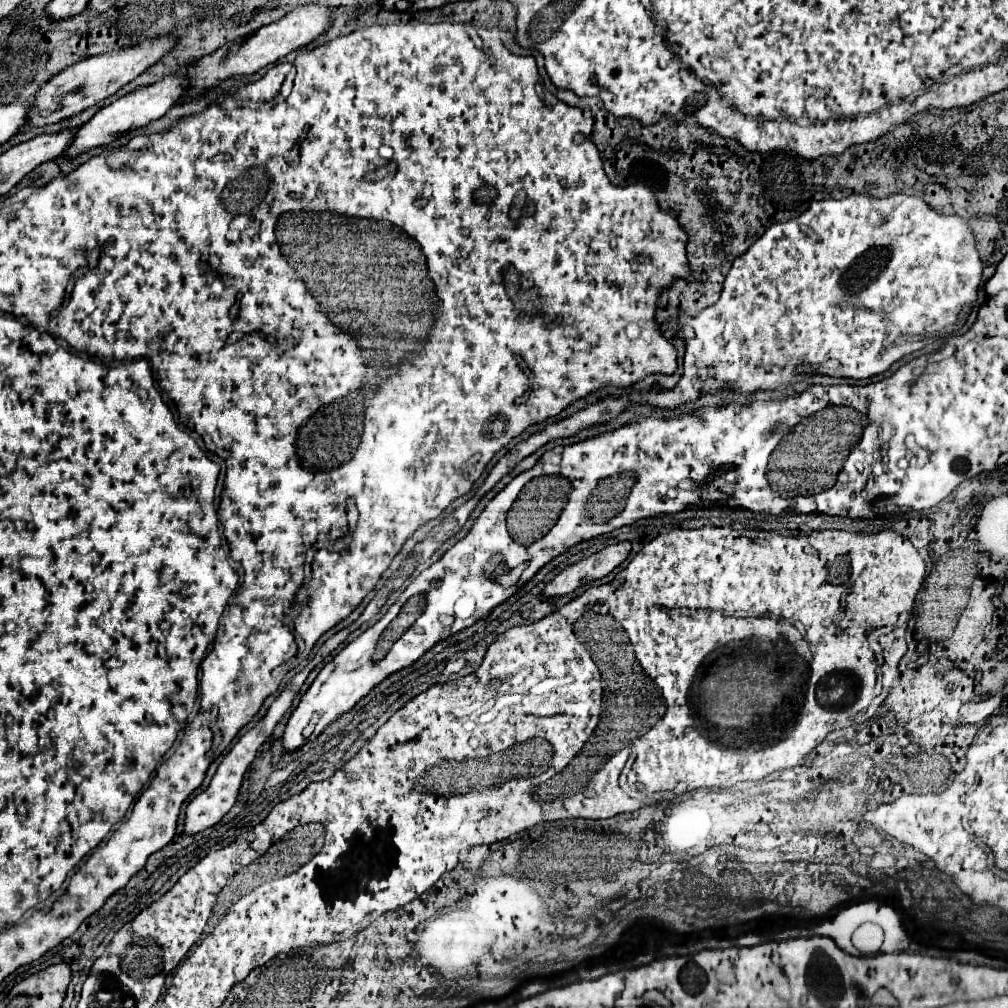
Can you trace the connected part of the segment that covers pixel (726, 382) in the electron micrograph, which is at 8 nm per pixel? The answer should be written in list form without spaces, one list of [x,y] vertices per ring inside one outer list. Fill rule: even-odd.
[[[852,194],[848,198],[842,198],[842,200],[820,200],[820,202],[814,202],[804,214],[800,214],[798,218],[794,220],[788,220],[788,222],[778,222],[774,224],[772,228],[768,228],[760,240],[756,240],[746,254],[738,256],[726,276],[726,282],[724,282],[724,290],[720,294],[720,300],[708,308],[704,308],[698,316],[690,316],[686,312],[680,312],[678,316],[678,338],[684,342],[686,346],[686,354],[684,354],[684,374],[680,378],[680,382],[672,388],[672,390],[660,390],[660,392],[632,392],[632,396],[624,396],[624,398],[612,398],[612,396],[606,396],[606,398],[600,398],[598,404],[590,404],[582,410],[578,410],[576,414],[556,422],[556,426],[546,426],[542,432],[536,432],[532,434],[528,440],[524,442],[518,442],[512,450],[508,450],[500,460],[498,464],[490,470],[488,478],[484,480],[484,484],[476,490],[476,494],[464,502],[460,508],[456,508],[450,516],[442,518],[440,524],[436,524],[428,536],[418,542],[414,546],[414,550],[406,556],[404,564],[400,566],[398,572],[394,572],[390,576],[390,580],[394,580],[400,572],[408,572],[422,564],[422,560],[430,558],[448,538],[452,538],[460,528],[462,524],[466,522],[466,518],[470,516],[470,512],[476,508],[478,500],[508,472],[512,470],[522,458],[530,456],[532,452],[536,452],[540,446],[544,446],[546,442],[550,440],[556,440],[556,438],[566,438],[566,436],[572,436],[576,434],[578,430],[586,428],[588,424],[602,424],[602,422],[608,422],[612,418],[616,418],[624,408],[628,408],[632,402],[648,402],[652,406],[660,406],[660,408],[676,408],[678,404],[684,404],[684,402],[690,402],[690,400],[696,400],[698,394],[704,390],[704,392],[710,392],[710,390],[718,390],[718,388],[726,388],[726,386],[732,386],[736,390],[744,390],[744,392],[756,392],[756,390],[768,390],[768,388],[778,388],[782,384],[788,384],[790,380],[794,380],[798,374],[808,374],[808,372],[818,372],[820,364],[828,362],[828,360],[838,360],[842,366],[838,366],[838,376],[848,376],[848,378],[870,378],[870,376],[876,376],[876,374],[882,374],[886,372],[896,360],[912,354],[912,352],[918,352],[922,350],[924,346],[928,346],[932,340],[930,336],[936,336],[938,332],[942,330],[958,330],[964,326],[964,322],[968,320],[972,308],[974,308],[974,302],[978,298],[978,288],[980,288],[980,282],[982,282],[982,260],[980,260],[980,252],[976,248],[976,238],[974,238],[974,232],[970,228],[970,220],[968,218],[962,218],[958,214],[942,214],[942,212],[936,212],[932,206],[928,206],[920,196],[906,196],[906,194],[892,194],[892,196],[886,196],[886,198],[874,198],[874,196],[868,196],[868,194]]]

